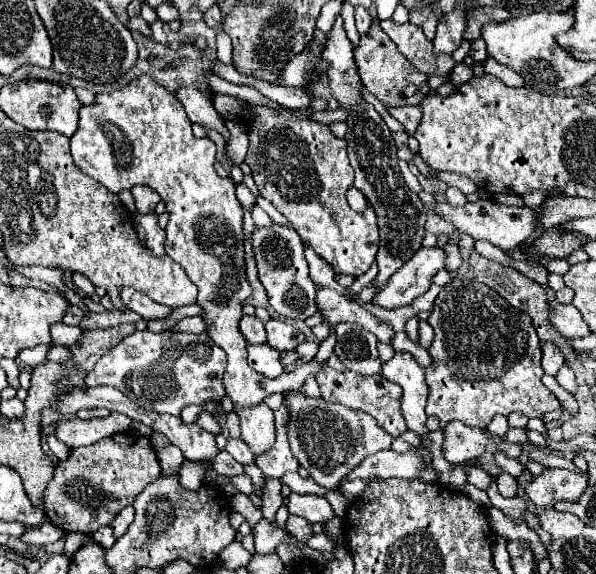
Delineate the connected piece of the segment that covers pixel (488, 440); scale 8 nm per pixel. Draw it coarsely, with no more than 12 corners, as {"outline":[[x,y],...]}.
{"outline":[[461,421],[443,427],[441,451],[453,465],[485,451],[503,449],[511,459],[521,453],[483,429]]}

